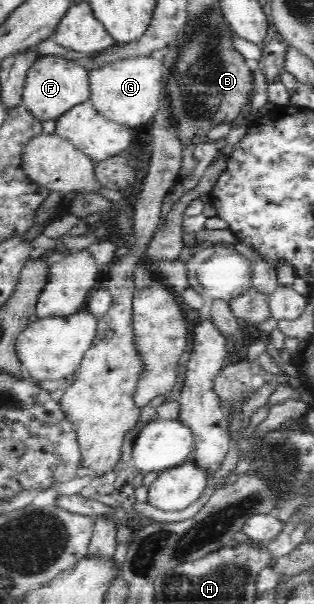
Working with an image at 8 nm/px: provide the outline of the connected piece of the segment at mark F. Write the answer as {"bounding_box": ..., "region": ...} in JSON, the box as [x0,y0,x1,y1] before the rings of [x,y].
{"bounding_box":[21,54,90,121],"region":[[[40,54],[27,70],[22,98],[21,102],[24,102],[24,105],[43,121],[56,120],[71,106],[90,98],[88,68],[76,60],[66,60],[54,54]]]}

